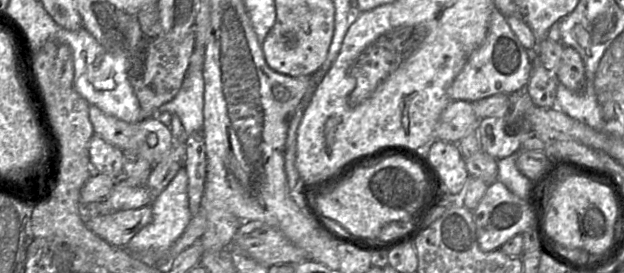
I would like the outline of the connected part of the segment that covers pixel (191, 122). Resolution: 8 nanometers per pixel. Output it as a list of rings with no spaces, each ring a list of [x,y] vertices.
[[[203,66],[189,68],[177,95],[160,106],[156,114],[168,112],[176,114],[189,135],[201,130],[204,123],[204,78]]]

